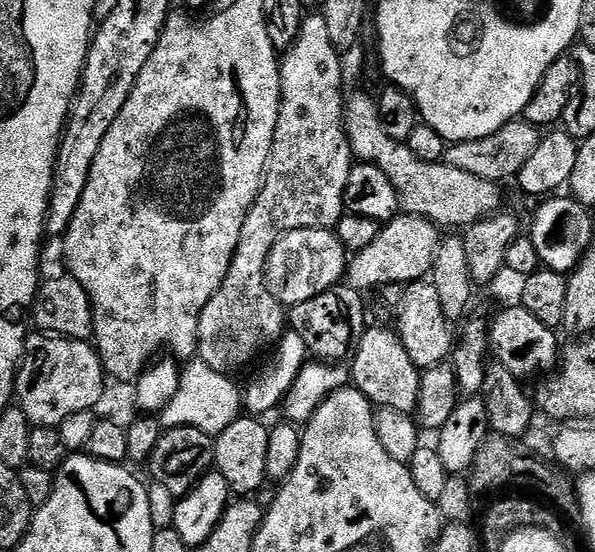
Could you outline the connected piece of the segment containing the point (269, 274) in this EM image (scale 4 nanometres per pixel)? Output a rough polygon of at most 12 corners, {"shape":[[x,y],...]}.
{"shape":[[333,228],[297,229],[266,260],[266,290],[283,306],[345,278]]}

